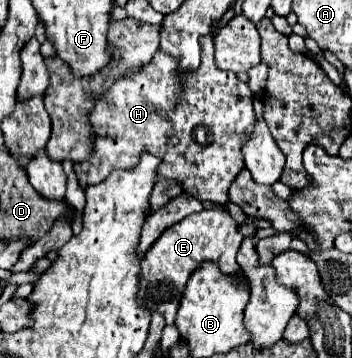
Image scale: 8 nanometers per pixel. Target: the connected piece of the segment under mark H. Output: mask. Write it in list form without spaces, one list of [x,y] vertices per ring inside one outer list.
[[[204,35],[204,55],[202,63],[196,71],[188,71],[188,75],[176,75],[176,59],[164,55],[164,51],[156,51],[152,63],[146,63],[144,69],[132,71],[132,75],[120,75],[108,93],[96,101],[94,111],[90,113],[90,125],[94,131],[94,151],[88,159],[74,163],[74,171],[82,189],[88,185],[96,185],[104,181],[114,169],[130,171],[140,161],[144,151],[152,151],[160,157],[160,167],[156,171],[156,183],[160,179],[176,179],[184,193],[200,199],[202,203],[228,203],[228,187],[236,179],[236,175],[244,169],[242,147],[246,139],[252,137],[252,127],[256,123],[252,111],[252,91],[232,71],[220,71],[214,63],[214,45],[212,35]]]

